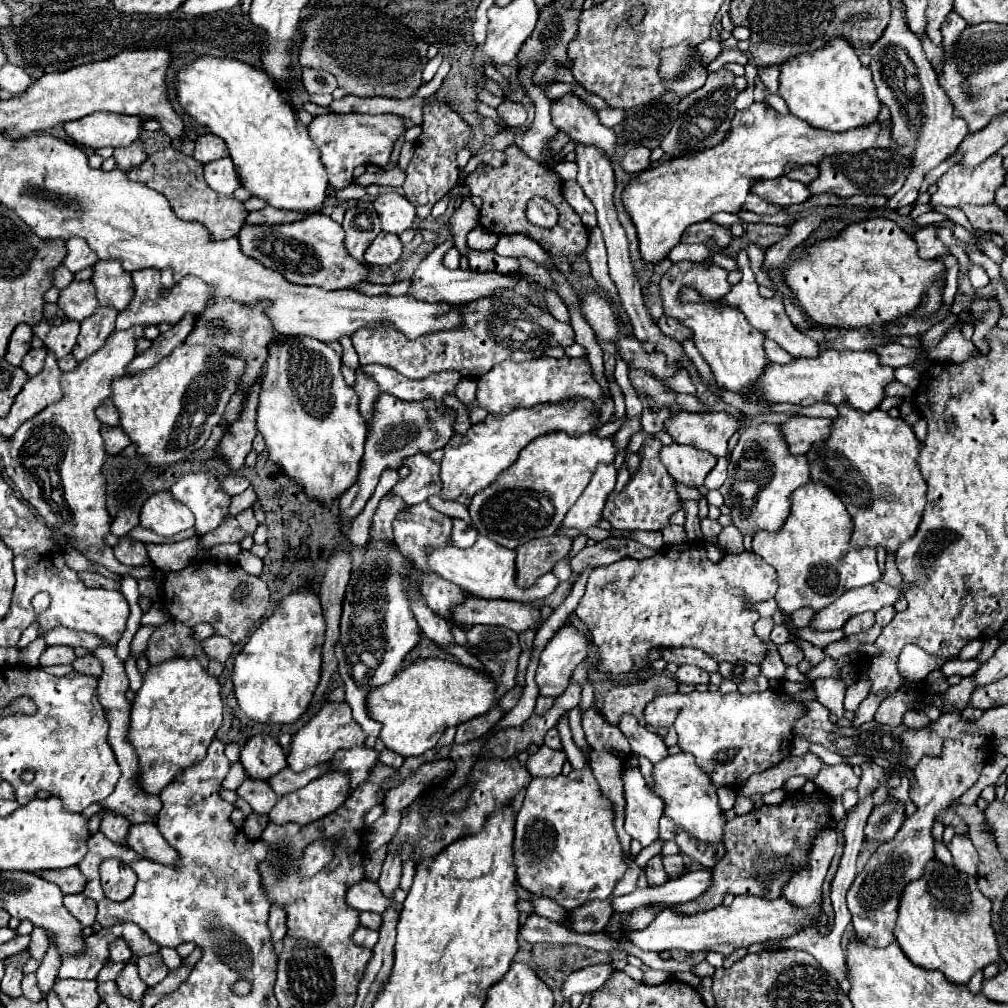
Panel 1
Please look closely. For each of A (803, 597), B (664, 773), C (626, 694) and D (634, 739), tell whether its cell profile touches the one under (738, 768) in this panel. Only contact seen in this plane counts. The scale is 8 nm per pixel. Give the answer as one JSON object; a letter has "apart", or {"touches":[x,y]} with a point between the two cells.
{"A":"apart","B":{"touches":[701,767]},"C":{"touches":[652,700]},"D":{"touches":[652,728]}}

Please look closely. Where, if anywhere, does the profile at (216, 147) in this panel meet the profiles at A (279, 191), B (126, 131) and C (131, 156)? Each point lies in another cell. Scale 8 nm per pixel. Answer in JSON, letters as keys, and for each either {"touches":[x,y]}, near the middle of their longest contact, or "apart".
{"A":{"touches":[222,139]},"B":"apart","C":"apart"}

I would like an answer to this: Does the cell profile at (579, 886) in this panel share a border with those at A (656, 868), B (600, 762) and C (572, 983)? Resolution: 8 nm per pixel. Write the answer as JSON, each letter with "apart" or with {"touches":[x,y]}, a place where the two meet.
{"A":"apart","B":{"touches":[612,809]},"C":"apart"}

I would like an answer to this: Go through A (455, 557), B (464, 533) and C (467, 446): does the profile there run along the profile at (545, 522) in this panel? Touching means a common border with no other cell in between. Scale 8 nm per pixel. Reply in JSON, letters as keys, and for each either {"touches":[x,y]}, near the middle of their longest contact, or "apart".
{"A":{"touches":[496,542]},"B":{"touches":[475,529]},"C":{"touches":[522,449]}}

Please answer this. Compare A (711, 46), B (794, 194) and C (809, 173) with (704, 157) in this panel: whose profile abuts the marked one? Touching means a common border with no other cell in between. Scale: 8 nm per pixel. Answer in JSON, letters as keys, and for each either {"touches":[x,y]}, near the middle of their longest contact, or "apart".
{"A":"apart","B":{"touches":[763,178]},"C":{"touches":[798,166]}}

